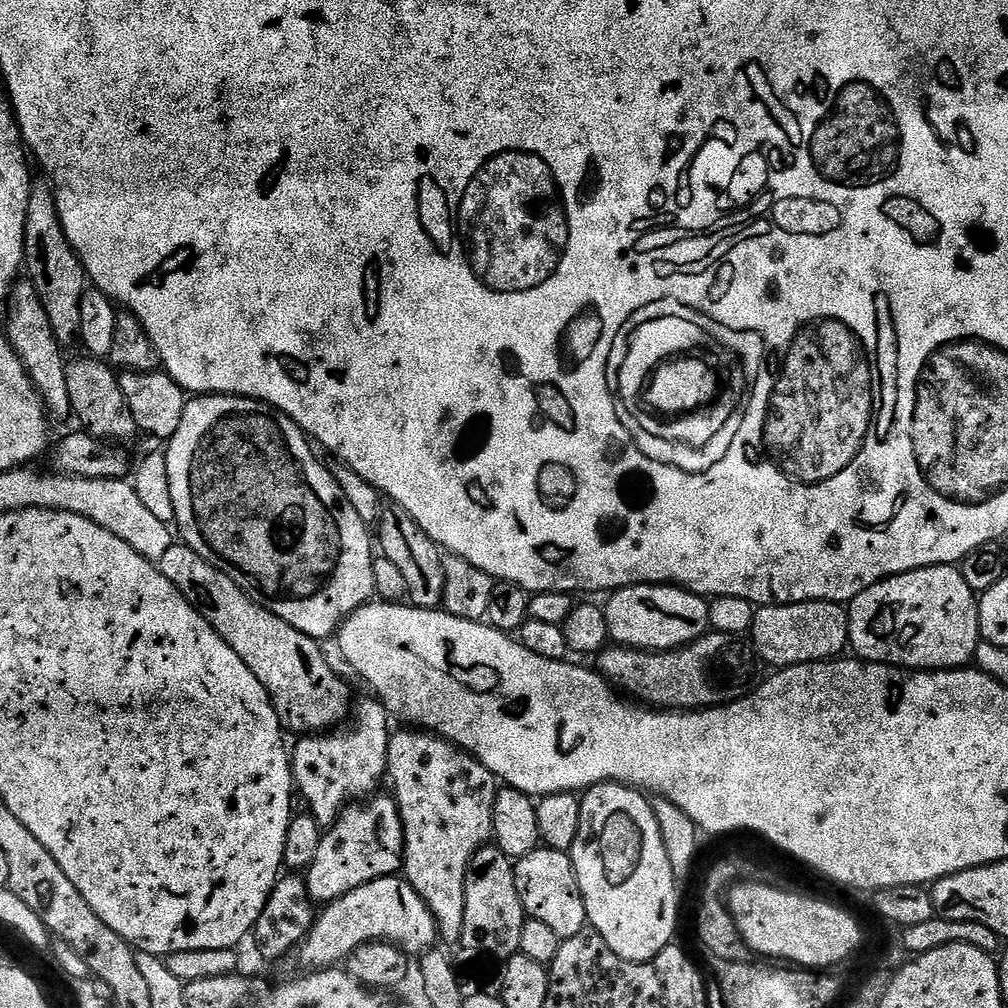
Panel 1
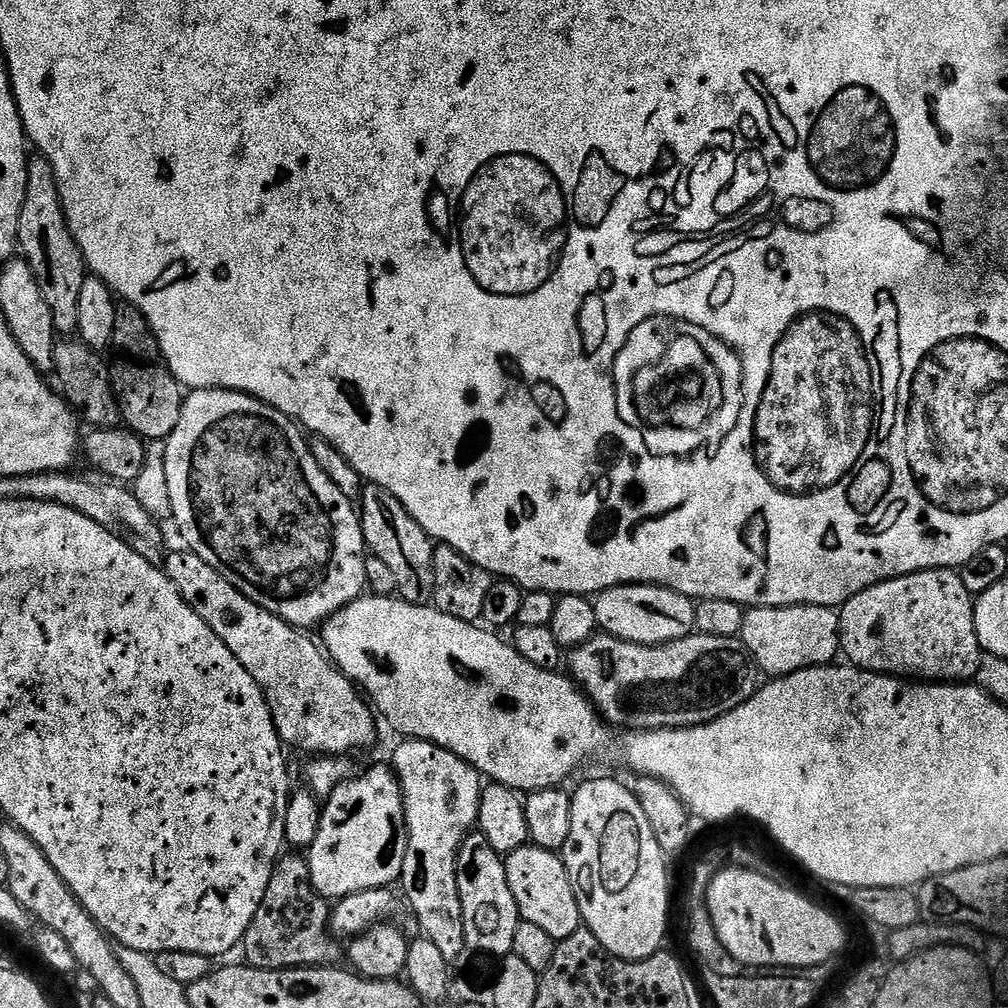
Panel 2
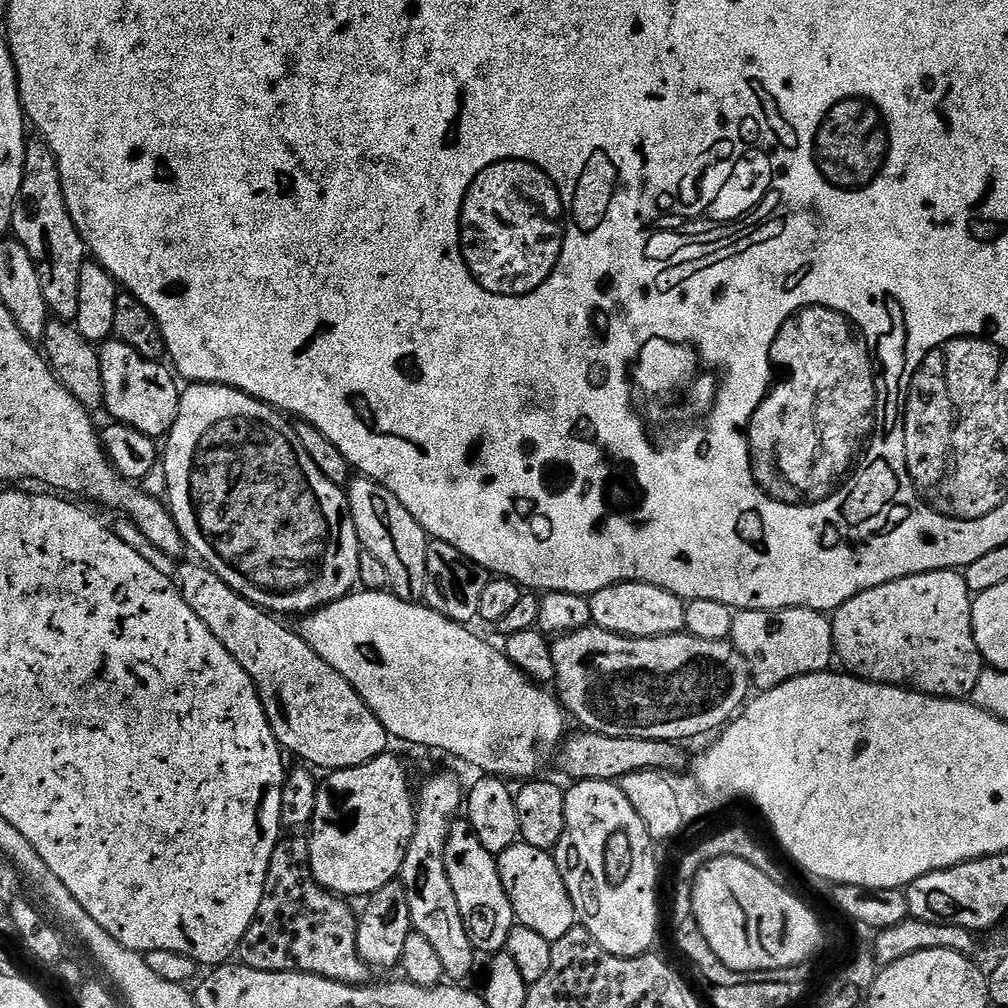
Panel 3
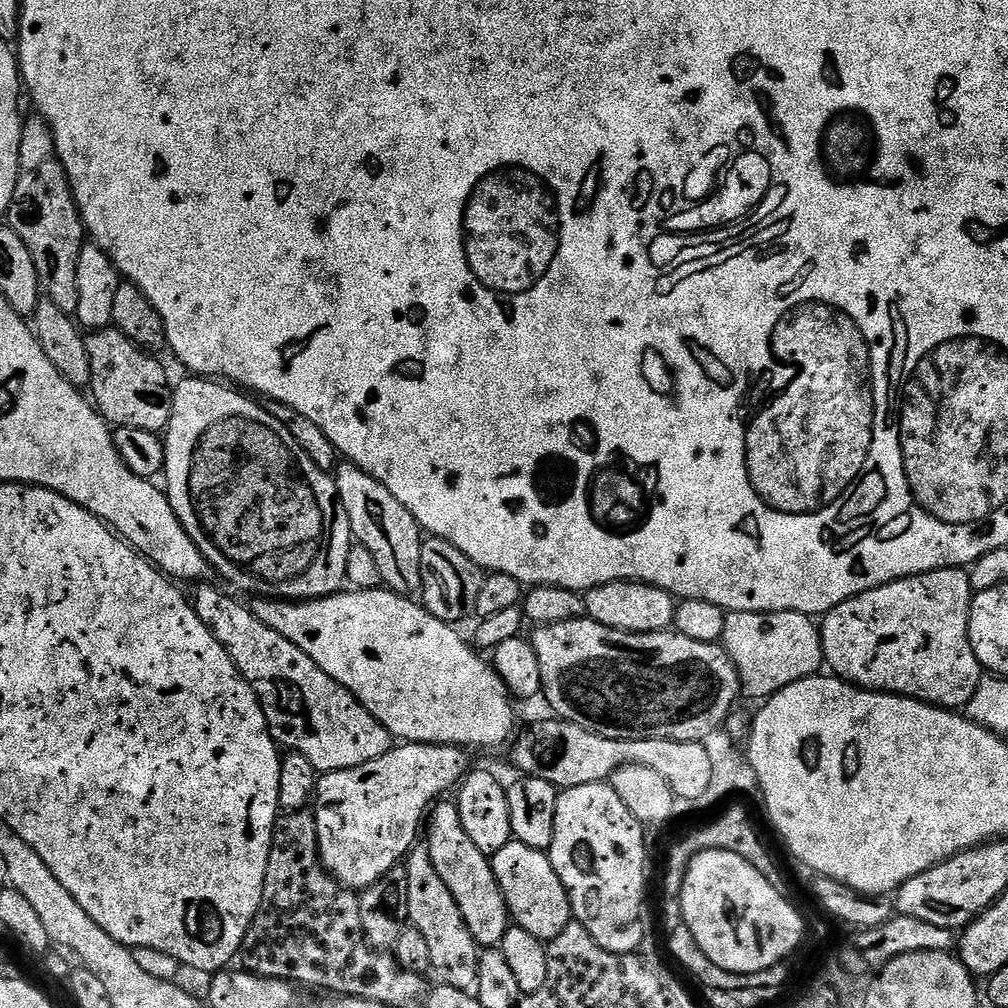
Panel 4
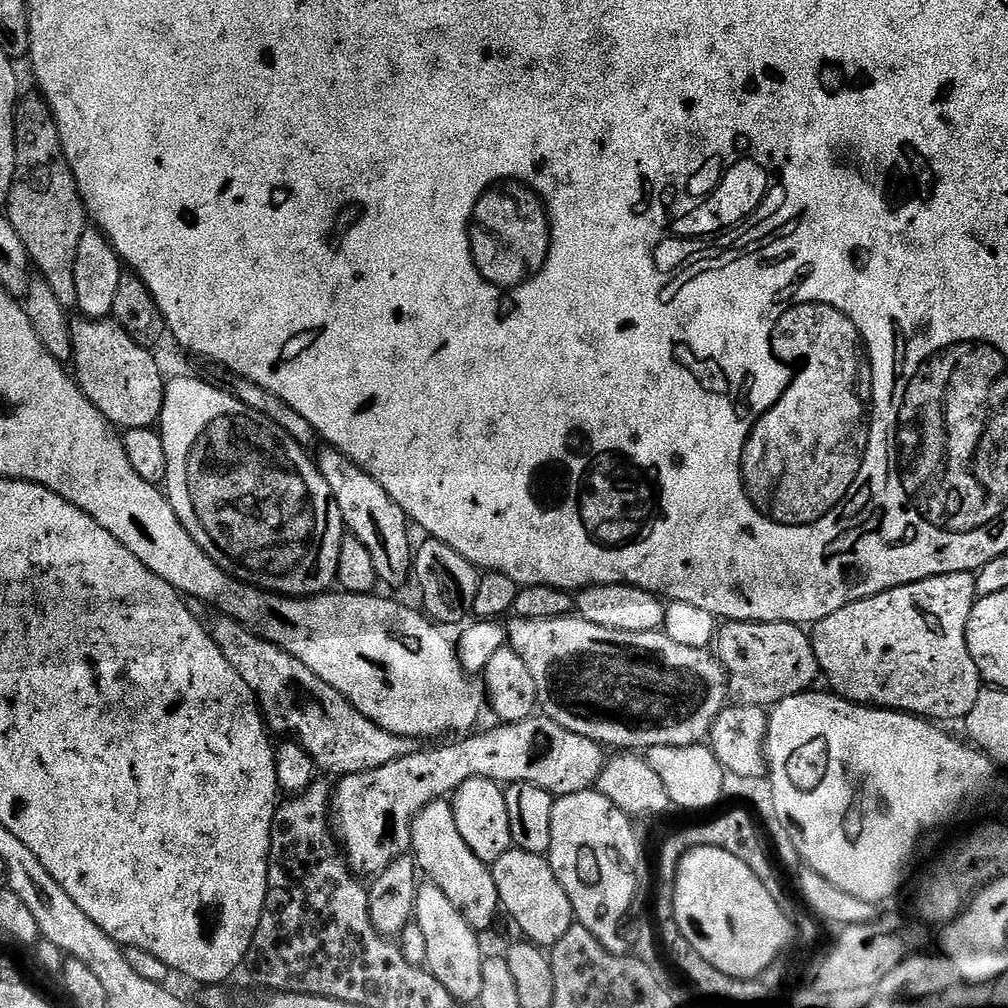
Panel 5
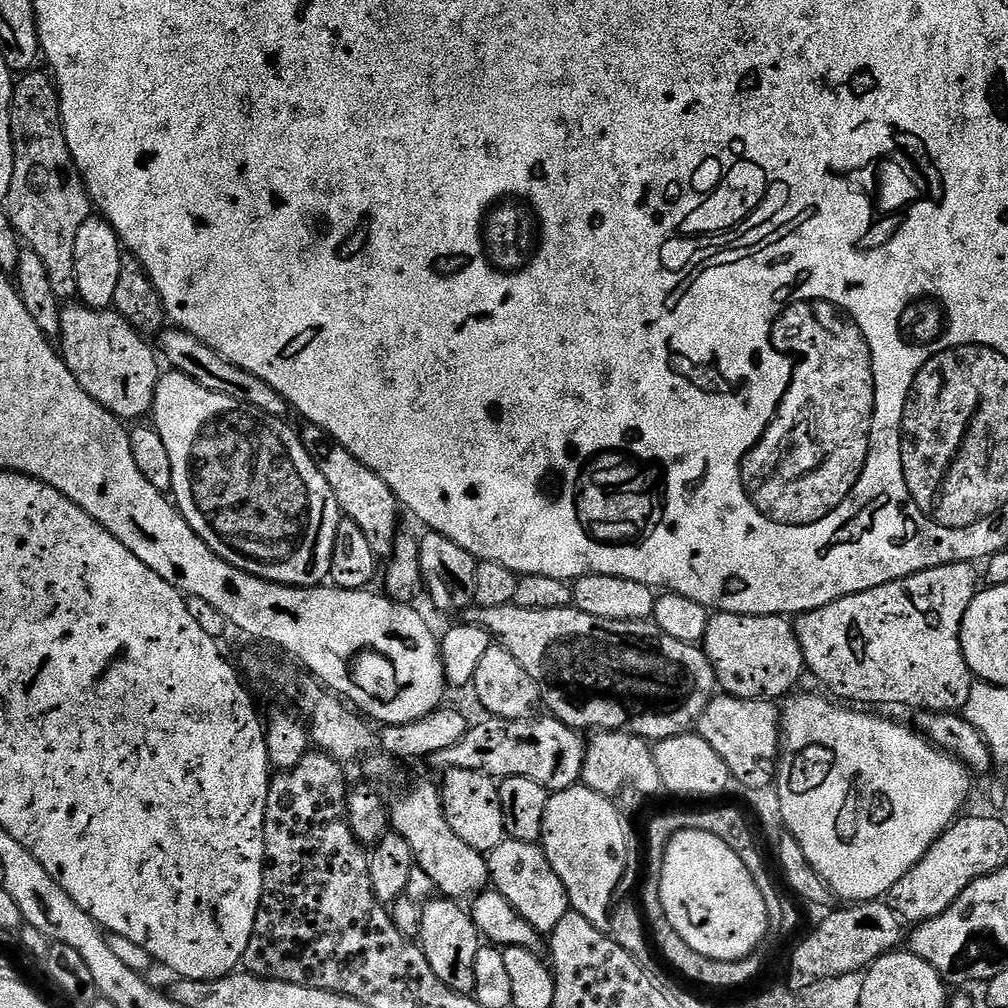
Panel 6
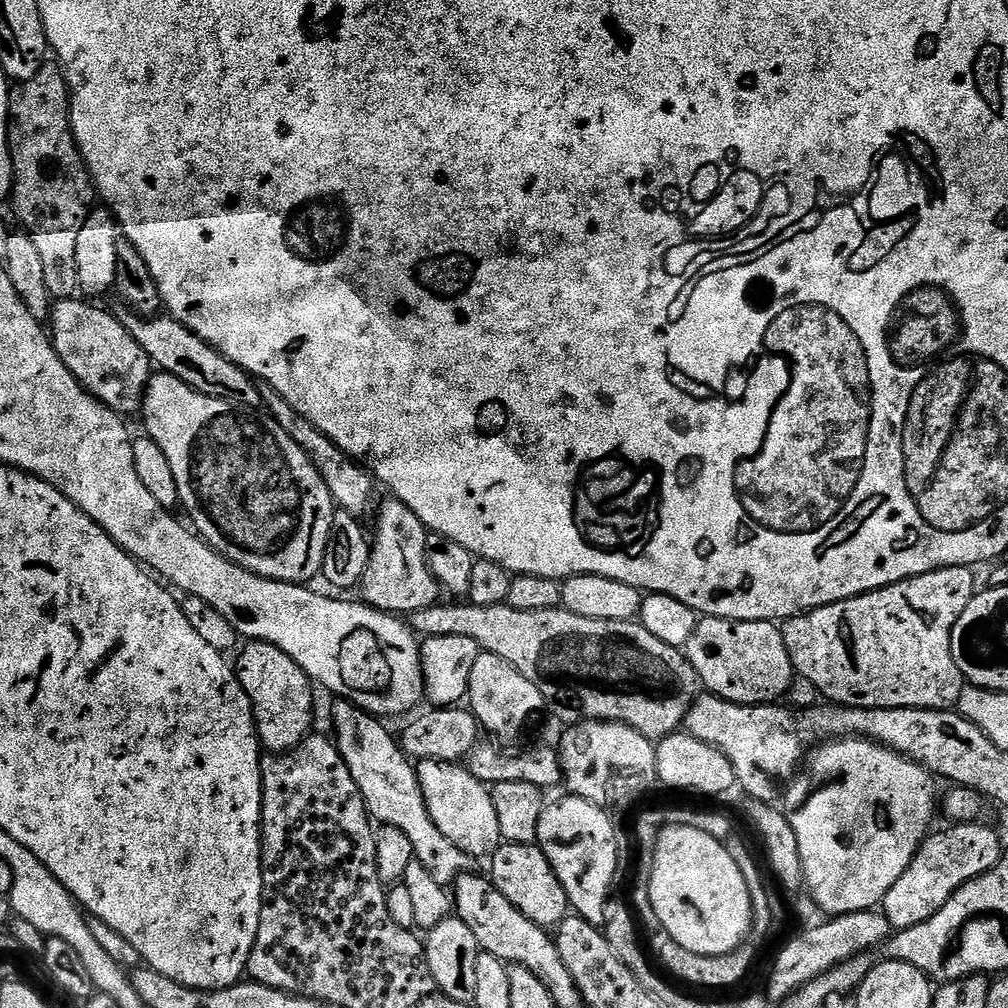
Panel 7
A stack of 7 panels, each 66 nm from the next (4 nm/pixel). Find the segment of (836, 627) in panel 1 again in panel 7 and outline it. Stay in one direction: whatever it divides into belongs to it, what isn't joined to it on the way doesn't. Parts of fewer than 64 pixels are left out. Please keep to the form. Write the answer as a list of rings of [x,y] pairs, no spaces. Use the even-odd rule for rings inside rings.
[[[717,616],[697,619],[686,655],[711,695],[735,704],[775,704],[783,701],[794,681],[794,669],[783,631],[771,620],[727,620]]]

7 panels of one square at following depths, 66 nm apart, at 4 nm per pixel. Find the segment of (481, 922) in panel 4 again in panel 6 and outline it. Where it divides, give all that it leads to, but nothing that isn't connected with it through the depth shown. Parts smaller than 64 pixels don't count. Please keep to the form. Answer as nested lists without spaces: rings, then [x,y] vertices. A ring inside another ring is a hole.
[[[420,784],[410,789],[396,805],[391,805],[390,828],[410,844],[415,867],[428,875],[429,882],[440,891],[437,893],[441,897],[460,902],[463,896],[475,897],[489,887],[485,853],[474,850],[474,846],[466,846],[466,842],[450,830],[437,785]]]

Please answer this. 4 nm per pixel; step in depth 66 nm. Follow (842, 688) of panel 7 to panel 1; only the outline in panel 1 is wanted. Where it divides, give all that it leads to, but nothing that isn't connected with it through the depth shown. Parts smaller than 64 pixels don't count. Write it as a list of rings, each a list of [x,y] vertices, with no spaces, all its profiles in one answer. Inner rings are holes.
[[[939,564],[919,568],[879,580],[847,601],[848,642],[859,659],[870,664],[889,664],[891,668],[945,672],[951,668],[969,667],[976,659],[976,648],[982,643],[980,634],[980,606],[977,593],[966,586],[959,567]]]

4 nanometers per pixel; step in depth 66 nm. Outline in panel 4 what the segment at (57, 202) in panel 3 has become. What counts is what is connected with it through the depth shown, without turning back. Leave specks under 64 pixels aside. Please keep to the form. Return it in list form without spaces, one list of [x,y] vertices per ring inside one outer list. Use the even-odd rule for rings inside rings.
[[[36,114],[33,117],[33,120],[23,121],[18,186],[14,190],[12,205],[8,208],[6,223],[9,228],[16,231],[18,238],[22,238],[22,242],[26,242],[26,250],[30,250],[30,258],[34,258],[40,287],[46,299],[54,302],[58,310],[75,314],[78,310],[78,254],[82,254],[86,243],[84,223],[74,202],[74,194],[66,170],[58,158],[54,134],[43,116]]]

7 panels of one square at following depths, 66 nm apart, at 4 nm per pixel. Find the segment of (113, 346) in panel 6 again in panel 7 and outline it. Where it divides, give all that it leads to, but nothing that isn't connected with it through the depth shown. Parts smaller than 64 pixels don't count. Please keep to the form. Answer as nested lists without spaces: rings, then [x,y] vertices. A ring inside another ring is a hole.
[[[84,298],[56,300],[52,305],[50,335],[52,345],[74,378],[95,400],[100,400],[112,412],[141,411],[148,379],[154,374],[152,359],[134,342],[134,334],[122,326],[119,315],[95,308]]]

